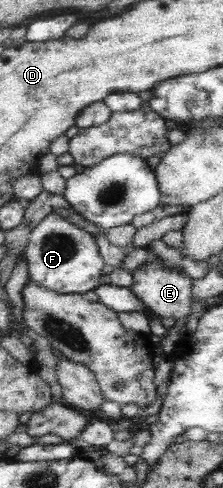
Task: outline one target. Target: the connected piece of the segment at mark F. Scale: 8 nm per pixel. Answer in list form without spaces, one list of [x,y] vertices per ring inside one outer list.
[[[50,213],[30,233],[24,251],[29,277],[34,285],[49,291],[67,294],[80,294],[97,289],[102,278],[105,263],[100,255],[94,234],[68,222],[58,214]]]

